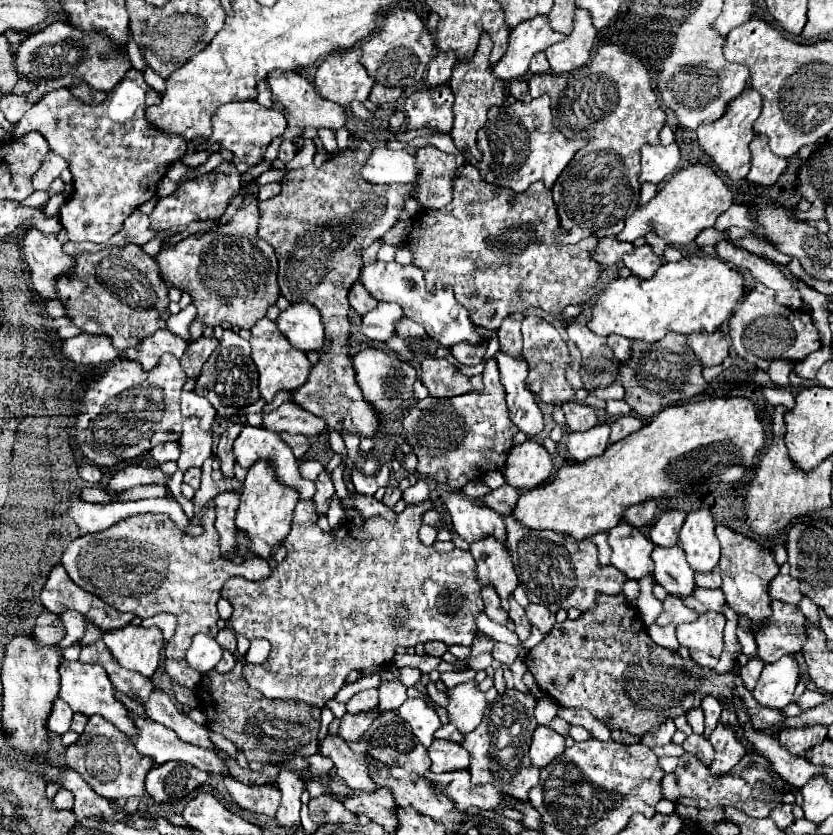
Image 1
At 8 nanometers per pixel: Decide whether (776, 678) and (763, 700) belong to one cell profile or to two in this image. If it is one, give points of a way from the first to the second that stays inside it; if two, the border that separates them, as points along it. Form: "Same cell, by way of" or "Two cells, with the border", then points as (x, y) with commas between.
Same cell, by way of (779, 685)

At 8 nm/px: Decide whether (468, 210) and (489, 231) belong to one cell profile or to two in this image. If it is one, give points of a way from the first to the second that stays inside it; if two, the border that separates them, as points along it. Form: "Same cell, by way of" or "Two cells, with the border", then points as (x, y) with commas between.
Same cell, by way of (486, 209)

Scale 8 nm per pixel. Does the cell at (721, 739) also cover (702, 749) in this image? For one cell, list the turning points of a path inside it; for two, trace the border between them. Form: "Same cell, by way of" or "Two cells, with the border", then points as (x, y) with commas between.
Two cells, with the border (708, 738), (708, 740), (712, 743), (714, 749), (714, 760), (712, 760), (710, 766), (708, 766)

